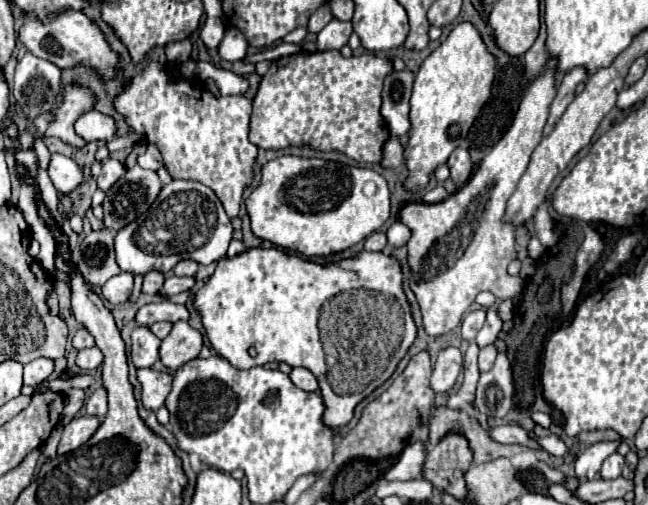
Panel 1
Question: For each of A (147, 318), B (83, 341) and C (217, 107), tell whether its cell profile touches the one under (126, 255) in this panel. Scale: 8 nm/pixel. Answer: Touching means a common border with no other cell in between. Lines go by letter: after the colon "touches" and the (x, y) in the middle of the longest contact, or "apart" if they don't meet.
A: apart
B: apart
C: touches (211, 190)

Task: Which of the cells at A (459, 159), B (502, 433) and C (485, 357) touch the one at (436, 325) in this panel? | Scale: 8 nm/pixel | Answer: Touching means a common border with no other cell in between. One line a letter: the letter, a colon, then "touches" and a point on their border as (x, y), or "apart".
A: touches (469, 178)
B: apart
C: apart

